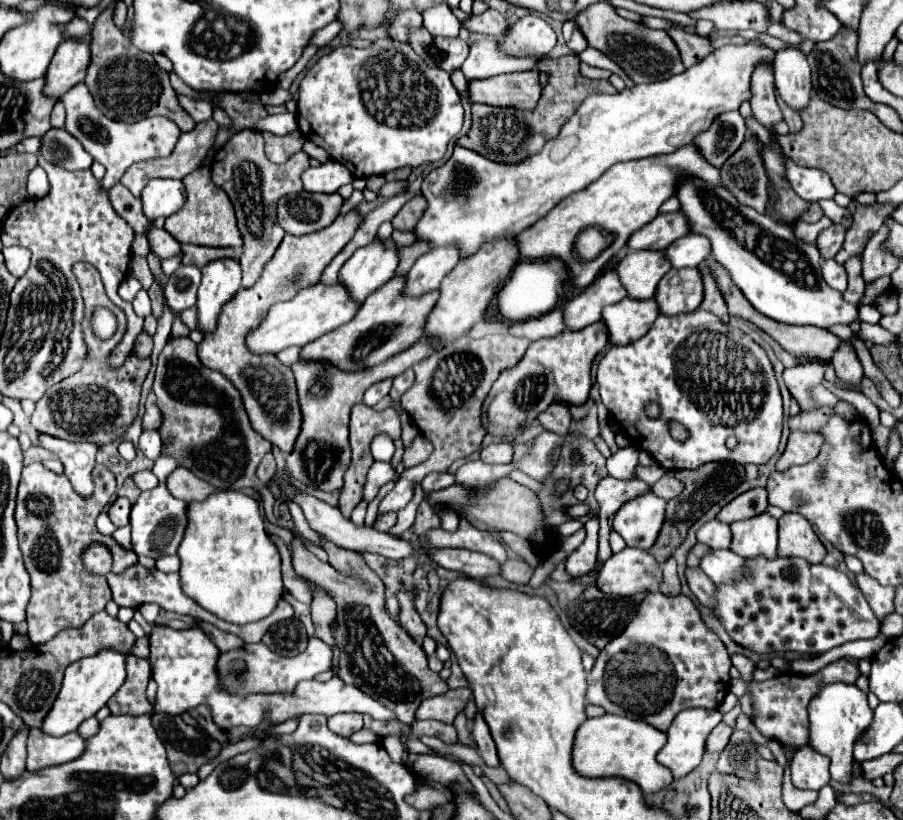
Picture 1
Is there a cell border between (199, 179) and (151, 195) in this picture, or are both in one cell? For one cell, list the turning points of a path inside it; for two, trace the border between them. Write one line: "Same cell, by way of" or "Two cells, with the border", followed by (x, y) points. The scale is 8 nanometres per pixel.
Two cells, with the border (166, 218), (179, 212), (186, 203), (187, 192), (183, 179)

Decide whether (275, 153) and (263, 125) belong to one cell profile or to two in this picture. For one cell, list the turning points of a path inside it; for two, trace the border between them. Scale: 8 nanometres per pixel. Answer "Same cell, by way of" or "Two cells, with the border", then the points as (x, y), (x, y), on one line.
Two cells, with the border (262, 133), (268, 131), (278, 136), (285, 136), (289, 133), (292, 133), (293, 131), (296, 131), (299, 128)

